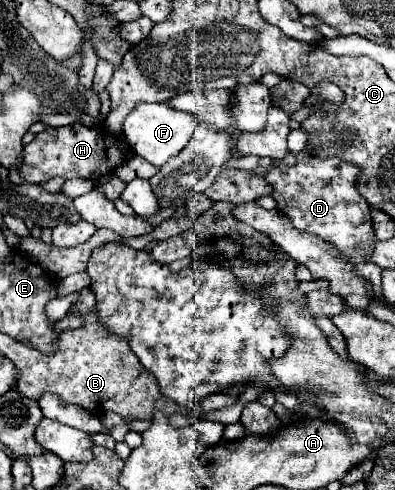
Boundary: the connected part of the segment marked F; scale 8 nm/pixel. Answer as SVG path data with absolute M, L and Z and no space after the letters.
M142 101L126 115L122 123L122 135L136 155L144 157L148 163L156 167L162 167L170 157L178 155L188 145L196 127L198 127L198 121L192 115L180 113L172 109L168 103L144 103Z

